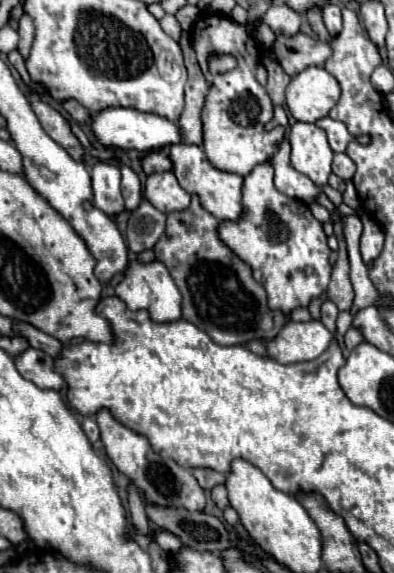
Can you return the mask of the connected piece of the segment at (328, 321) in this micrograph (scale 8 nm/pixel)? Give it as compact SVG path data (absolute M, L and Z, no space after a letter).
M327 298L327 300L323 302L323 306L321 306L321 322L323 322L327 328L335 328L337 314L339 314L337 306Z

